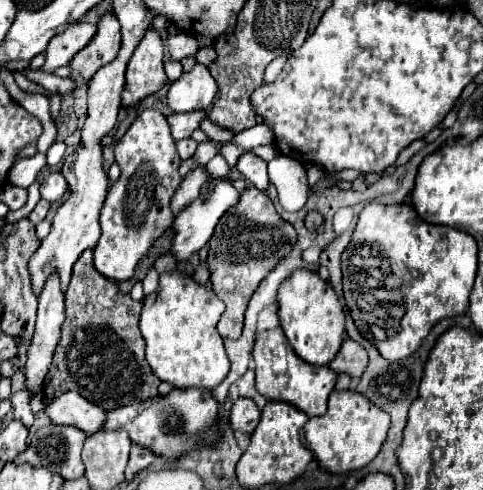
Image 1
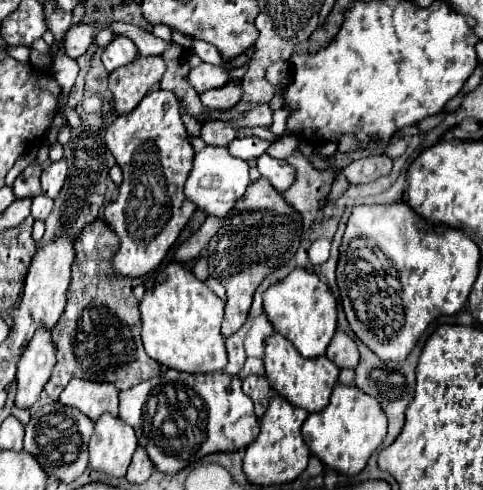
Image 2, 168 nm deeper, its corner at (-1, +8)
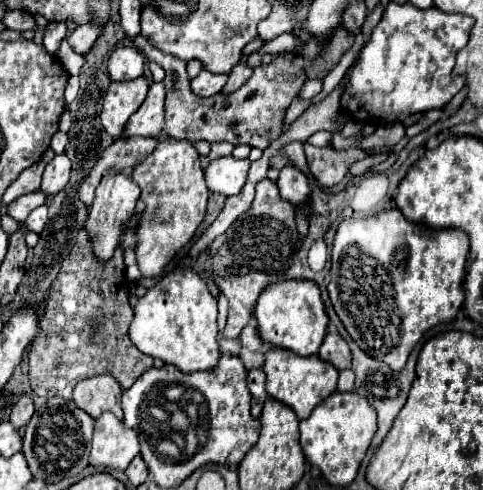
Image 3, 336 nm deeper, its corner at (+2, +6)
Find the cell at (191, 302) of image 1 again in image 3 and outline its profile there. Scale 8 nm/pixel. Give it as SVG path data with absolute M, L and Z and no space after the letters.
M192 268L166 272L134 306L130 340L140 352L176 366L180 372L212 370L218 364L218 310L216 298Z

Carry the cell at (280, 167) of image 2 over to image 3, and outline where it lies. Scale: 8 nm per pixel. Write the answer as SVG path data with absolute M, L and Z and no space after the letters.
M284 166L280 170L280 176L276 180L280 196L288 202L292 202L294 206L306 202L312 194L310 186L308 186L308 178L294 166Z

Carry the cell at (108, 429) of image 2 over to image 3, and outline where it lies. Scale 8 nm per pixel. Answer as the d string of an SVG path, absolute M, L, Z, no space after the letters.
M104 412L94 426L94 442L90 452L92 466L126 470L140 452L138 434L122 424L112 412Z

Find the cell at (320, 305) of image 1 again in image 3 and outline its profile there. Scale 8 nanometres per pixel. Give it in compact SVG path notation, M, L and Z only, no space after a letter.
M284 280L264 288L258 296L256 310L258 330L262 340L272 346L280 346L292 350L300 356L318 354L328 326L328 316L324 312L324 304L320 298L320 288L312 280Z

